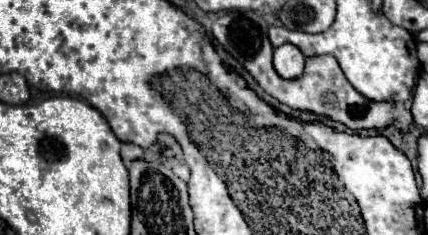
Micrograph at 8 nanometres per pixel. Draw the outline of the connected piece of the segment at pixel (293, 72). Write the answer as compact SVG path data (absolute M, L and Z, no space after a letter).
M281 45L273 53L273 67L279 77L283 79L297 79L303 73L305 57L295 45Z

